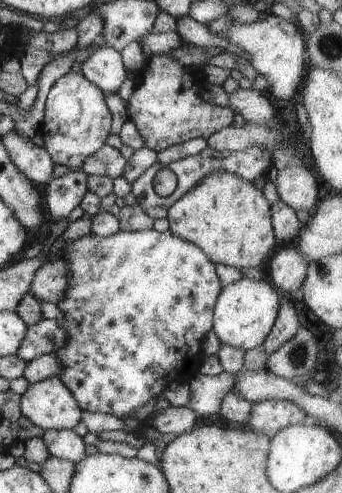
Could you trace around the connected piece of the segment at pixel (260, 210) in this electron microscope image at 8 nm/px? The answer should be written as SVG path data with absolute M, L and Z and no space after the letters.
M213 171L203 181L199 181L168 207L169 231L193 245L197 245L214 263L233 265L237 269L265 268L265 264L280 245L290 245L299 235L302 223L296 210L279 200L271 205L263 192L253 182L245 181L229 171Z

